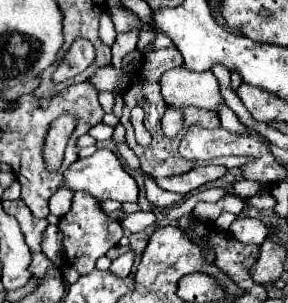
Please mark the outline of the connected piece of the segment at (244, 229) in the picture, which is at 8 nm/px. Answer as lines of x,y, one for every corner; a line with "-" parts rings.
253,217
235,219
231,223
229,231
231,231
233,239
237,239
241,243
251,243
251,245
261,245
269,235
269,227
261,219
253,219

